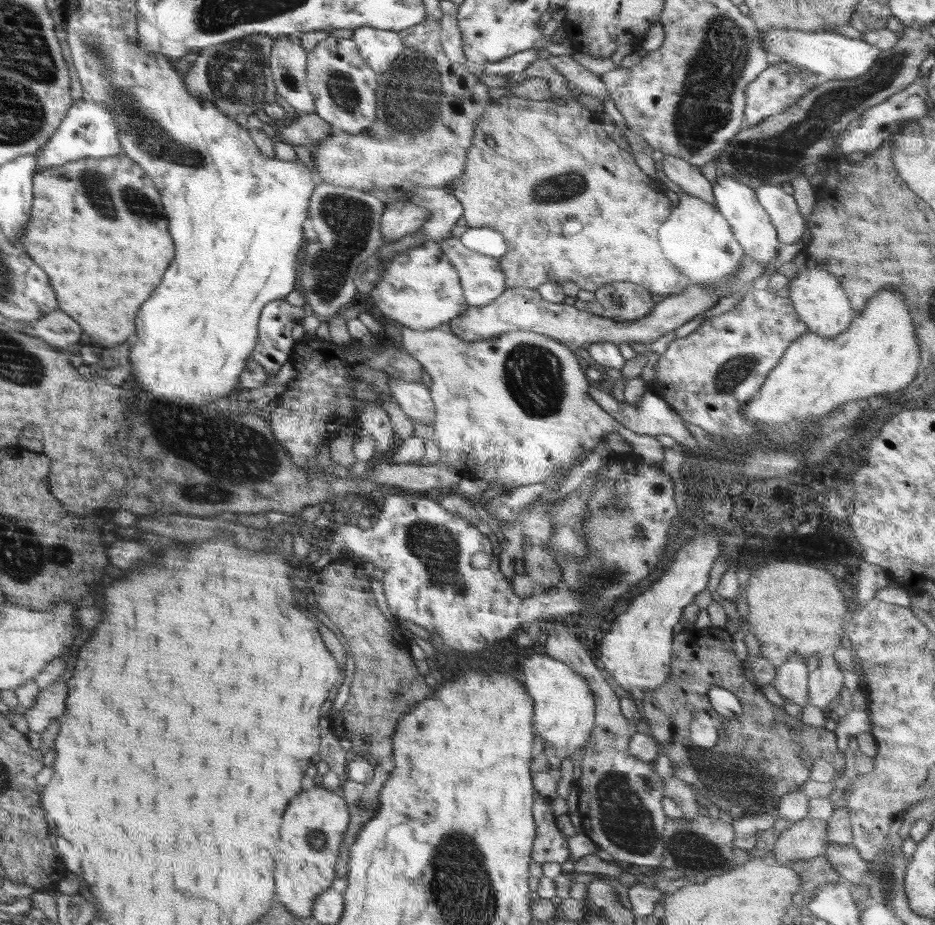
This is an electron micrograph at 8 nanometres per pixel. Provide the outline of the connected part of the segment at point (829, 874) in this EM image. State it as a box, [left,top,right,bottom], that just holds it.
[788,856,844,892]

